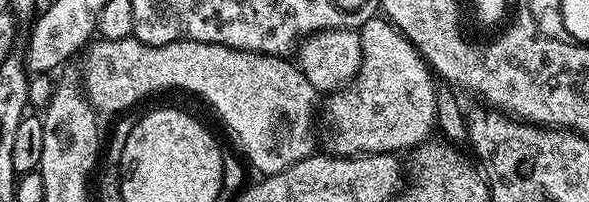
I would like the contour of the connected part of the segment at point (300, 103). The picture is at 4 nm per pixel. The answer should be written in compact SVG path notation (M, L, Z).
M130 36L123 40L101 38L94 41L84 51L84 58L83 89L89 103L98 111L106 110L112 116L117 116L148 94L157 94L160 90L186 90L189 94L198 94L221 117L222 124L233 133L238 148L245 153L244 161L250 167L253 165L258 175L283 172L283 168L314 153L315 111L319 106L319 92L288 57L249 54L246 50L232 50L206 42L172 42L166 46L148 46Z

